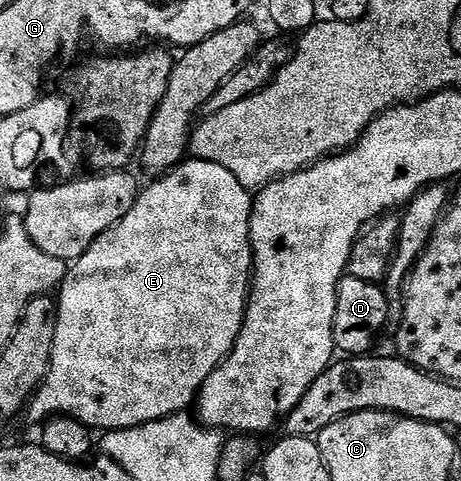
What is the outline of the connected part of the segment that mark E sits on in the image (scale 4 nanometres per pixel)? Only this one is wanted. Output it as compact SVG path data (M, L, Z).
M195 159L185 160L183 165L153 180L151 184L149 189L147 186L141 192L136 198L134 207L126 211L126 215L115 227L106 230L77 261L71 262L68 274L58 290L56 330L48 376L36 390L26 410L26 417L36 421L35 423L43 423L53 415L59 415L78 419L93 431L107 431L138 427L169 417L172 413L185 412L189 408L188 404L191 401L193 404L199 398L200 388L204 386L208 376L229 356L236 345L244 322L248 295L251 292L252 241L249 239L253 202L251 192L242 187L226 167Z

